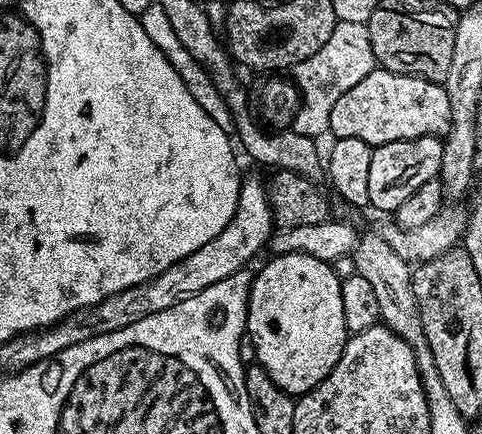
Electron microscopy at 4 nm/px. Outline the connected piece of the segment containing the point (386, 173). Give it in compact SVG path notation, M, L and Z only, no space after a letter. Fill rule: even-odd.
M426 135L416 139L389 141L385 145L374 148L373 162L369 167L369 204L379 211L394 213L412 193L421 189L425 181L436 178L441 165L443 139L437 135Z

